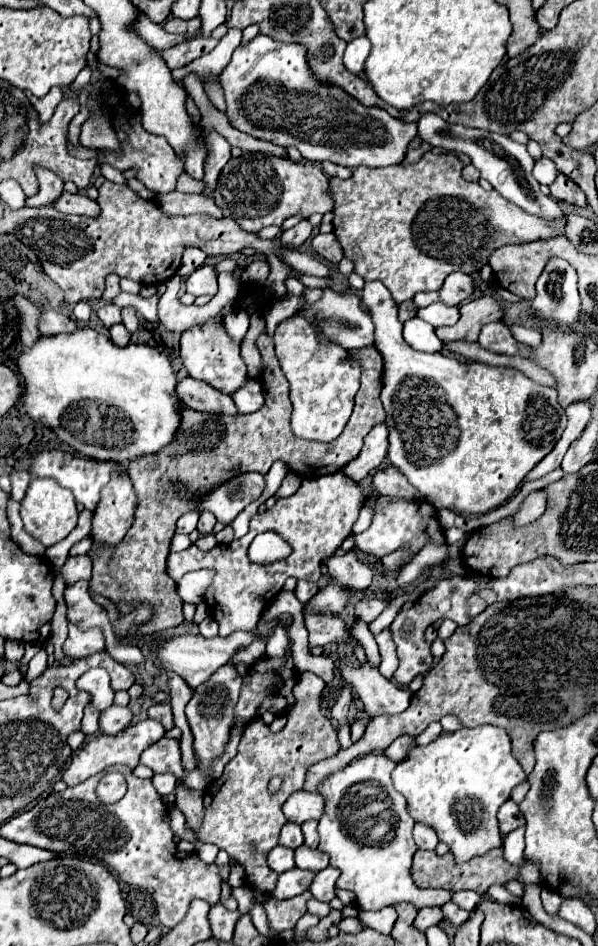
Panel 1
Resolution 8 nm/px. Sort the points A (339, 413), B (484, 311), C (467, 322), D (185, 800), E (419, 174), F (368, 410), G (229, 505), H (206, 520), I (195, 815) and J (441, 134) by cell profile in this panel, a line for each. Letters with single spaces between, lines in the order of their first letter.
A
B C
D I
E
F
G
H
J

